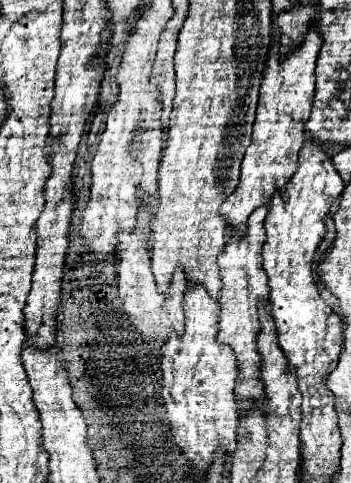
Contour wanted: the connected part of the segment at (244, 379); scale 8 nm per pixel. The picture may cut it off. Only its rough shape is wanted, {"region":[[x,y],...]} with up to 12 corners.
{"region":[[268,205],[230,229],[218,257],[220,343],[238,359],[236,399],[262,399],[256,351]]}

